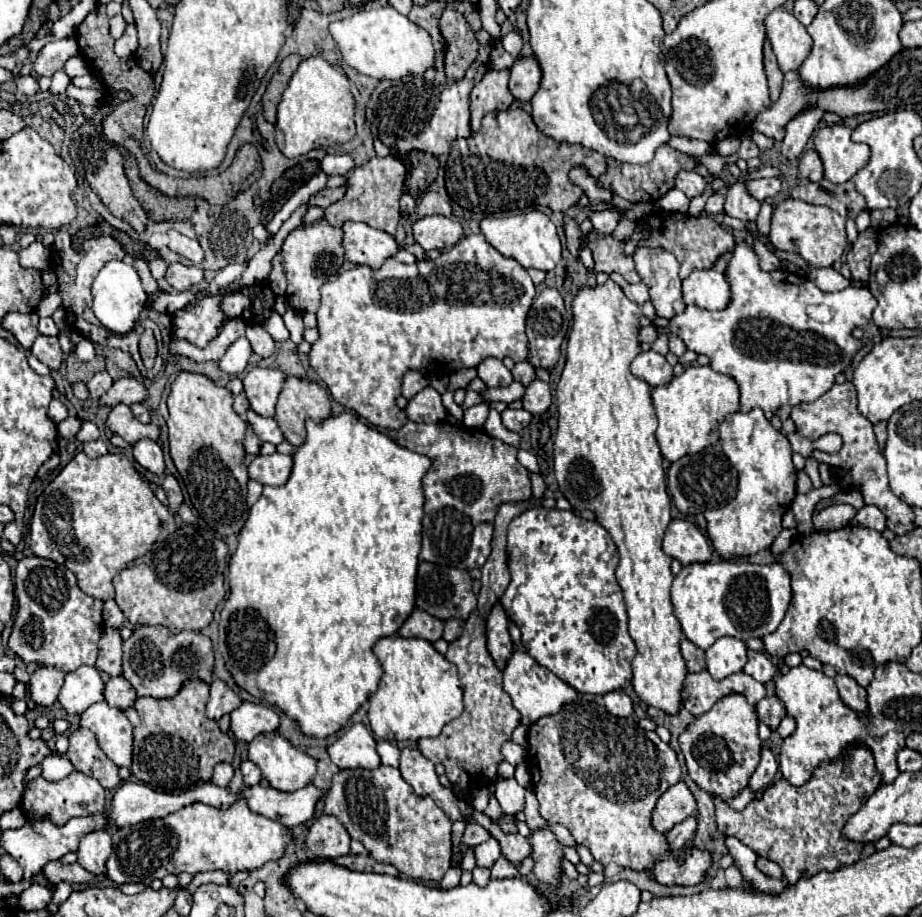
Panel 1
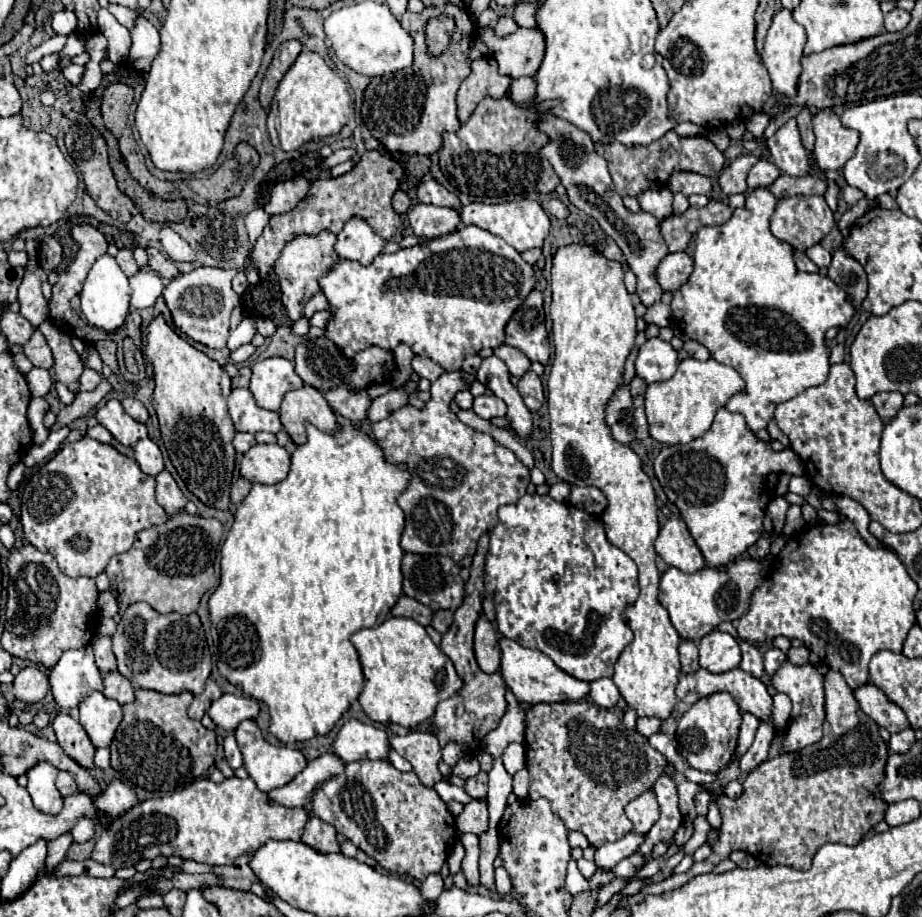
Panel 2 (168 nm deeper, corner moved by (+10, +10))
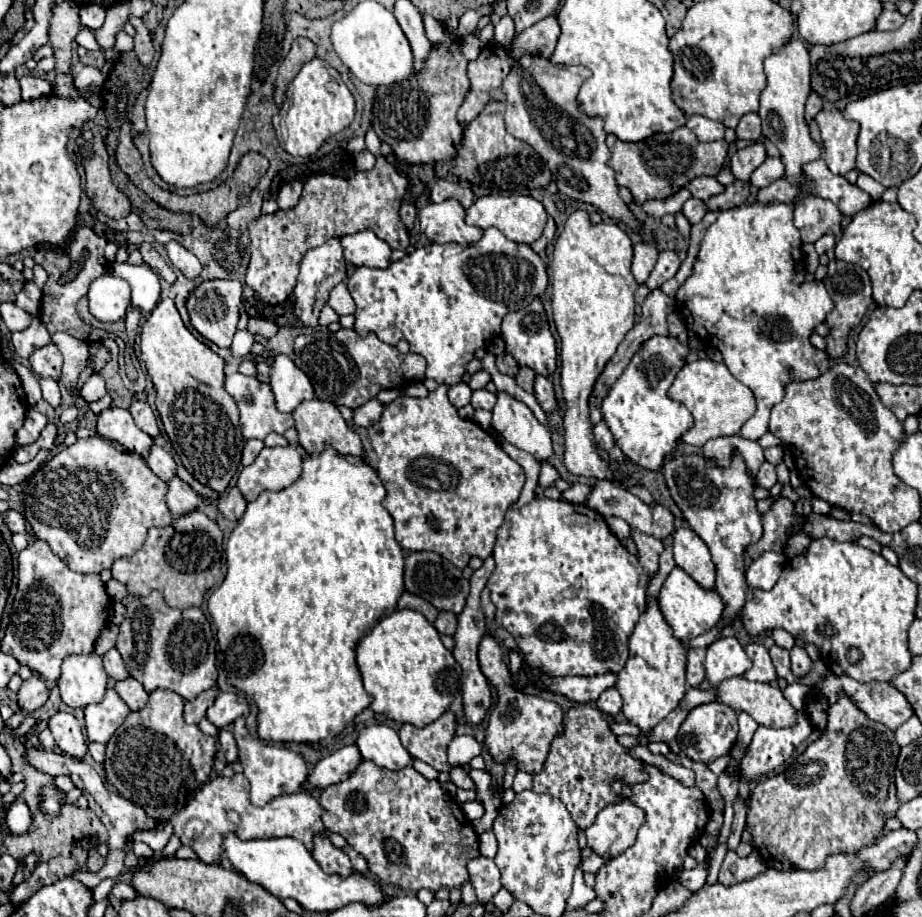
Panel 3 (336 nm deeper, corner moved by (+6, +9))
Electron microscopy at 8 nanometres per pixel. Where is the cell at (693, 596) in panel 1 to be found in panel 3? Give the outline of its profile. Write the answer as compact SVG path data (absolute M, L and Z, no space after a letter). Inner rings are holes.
M674 567L668 579L664 581L660 595L658 595L658 605L660 611L666 619L666 623L672 627L674 637L680 641L688 641L692 637L698 637L706 631L710 631L722 617L724 603L716 591L702 589L688 573L684 573L680 567Z

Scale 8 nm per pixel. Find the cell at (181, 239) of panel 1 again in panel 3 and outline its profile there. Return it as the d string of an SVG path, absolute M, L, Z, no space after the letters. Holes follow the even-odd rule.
M170 241L170 243L166 245L166 251L168 251L168 257L170 257L172 265L174 265L176 269L180 269L188 279L196 279L196 277L200 275L200 271L202 271L200 261L198 261L188 249L184 249L180 243Z

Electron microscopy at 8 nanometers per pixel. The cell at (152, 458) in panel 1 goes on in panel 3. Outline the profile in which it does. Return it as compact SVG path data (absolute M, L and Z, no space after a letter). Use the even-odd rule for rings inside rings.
M152 445L150 455L146 459L148 467L154 471L154 475L158 475L162 481L170 481L176 475L176 463L172 459L170 453L166 453L162 447Z

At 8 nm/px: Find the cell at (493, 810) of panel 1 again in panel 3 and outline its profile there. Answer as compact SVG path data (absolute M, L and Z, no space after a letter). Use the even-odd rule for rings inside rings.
M452 767L448 775L450 775L450 781L452 781L456 787L460 787L460 789L476 789L474 781L470 779L470 775L468 775L462 767Z

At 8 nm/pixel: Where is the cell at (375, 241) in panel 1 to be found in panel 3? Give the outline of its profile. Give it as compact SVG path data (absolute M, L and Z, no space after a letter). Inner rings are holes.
M360 231L354 235L342 237L344 257L354 267L378 267L386 269L390 265L390 253L392 249L388 243L378 239L372 231Z

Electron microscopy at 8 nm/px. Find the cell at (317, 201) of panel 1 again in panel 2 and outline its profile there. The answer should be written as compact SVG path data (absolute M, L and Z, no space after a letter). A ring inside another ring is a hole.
M302 176L290 178L286 182L278 182L272 188L270 202L264 206L266 214L274 216L274 214L290 212L292 208L296 208L296 204L300 200L304 200L304 196L308 194L308 188L310 188L310 182L306 178L302 178Z

